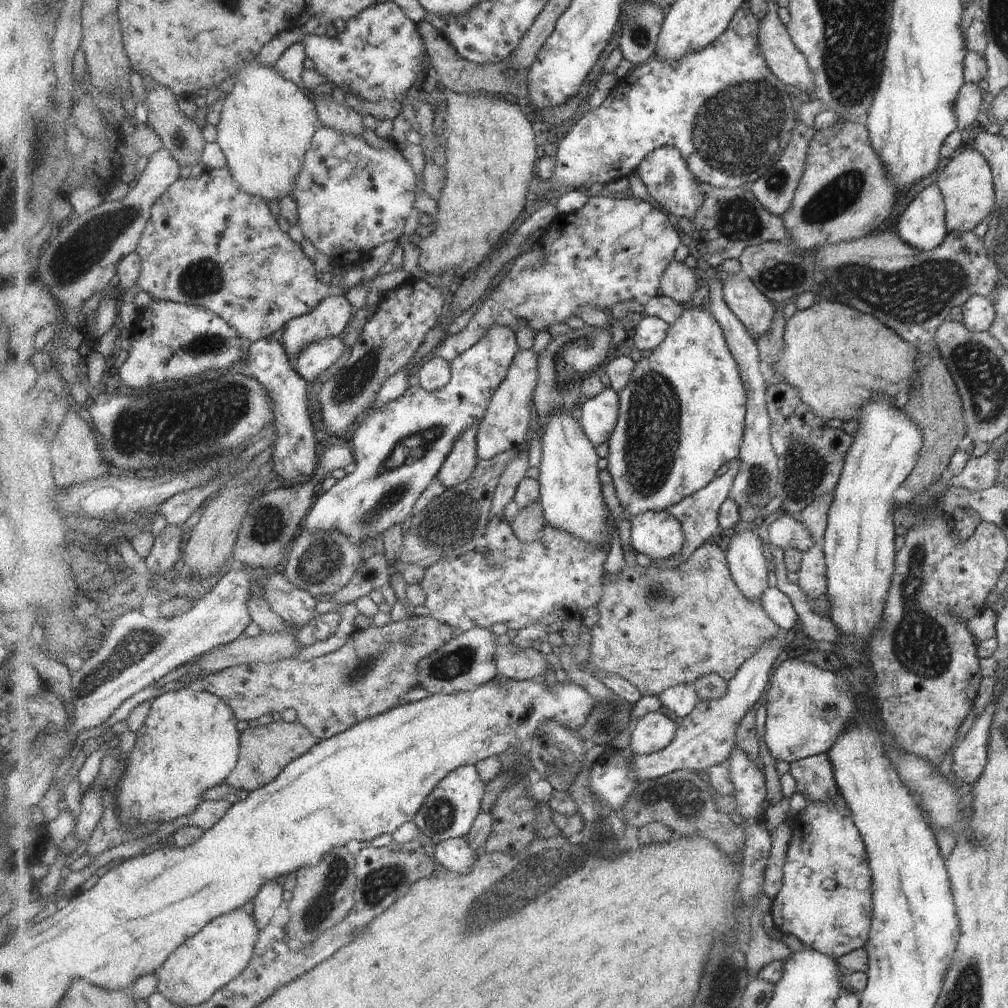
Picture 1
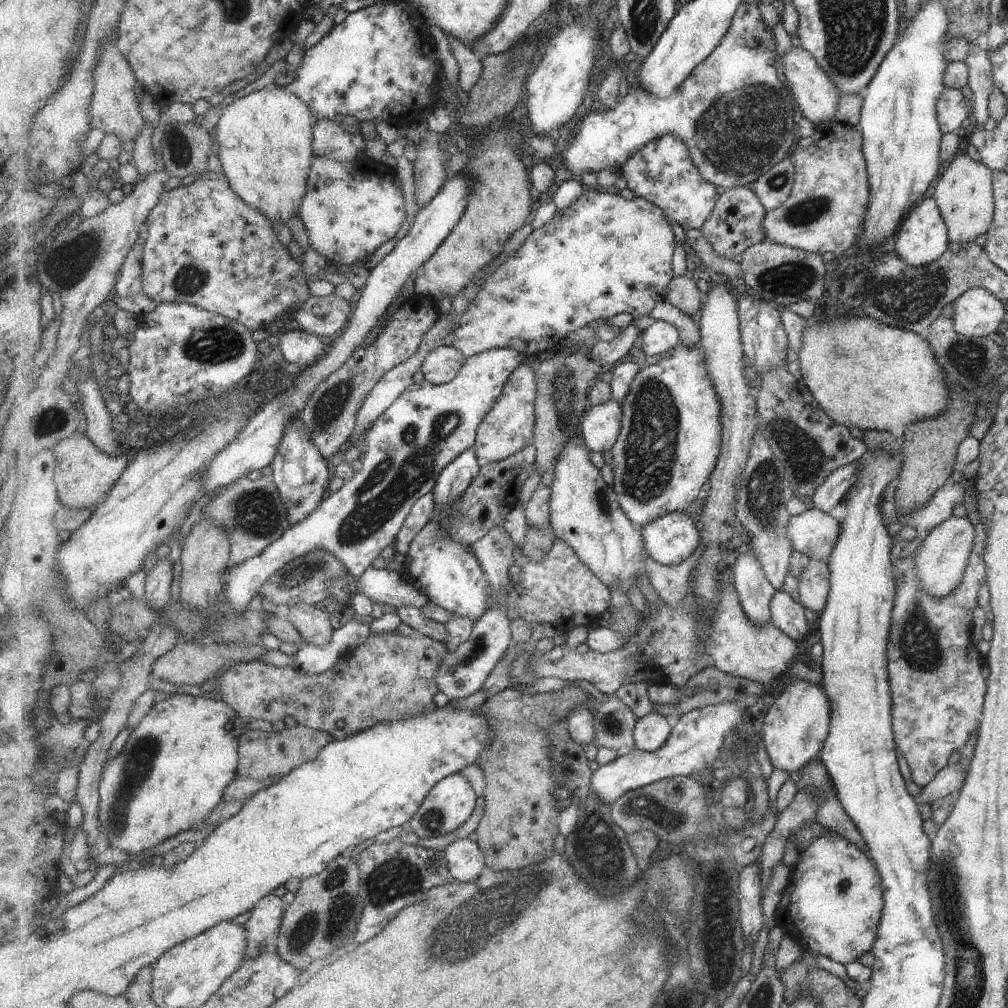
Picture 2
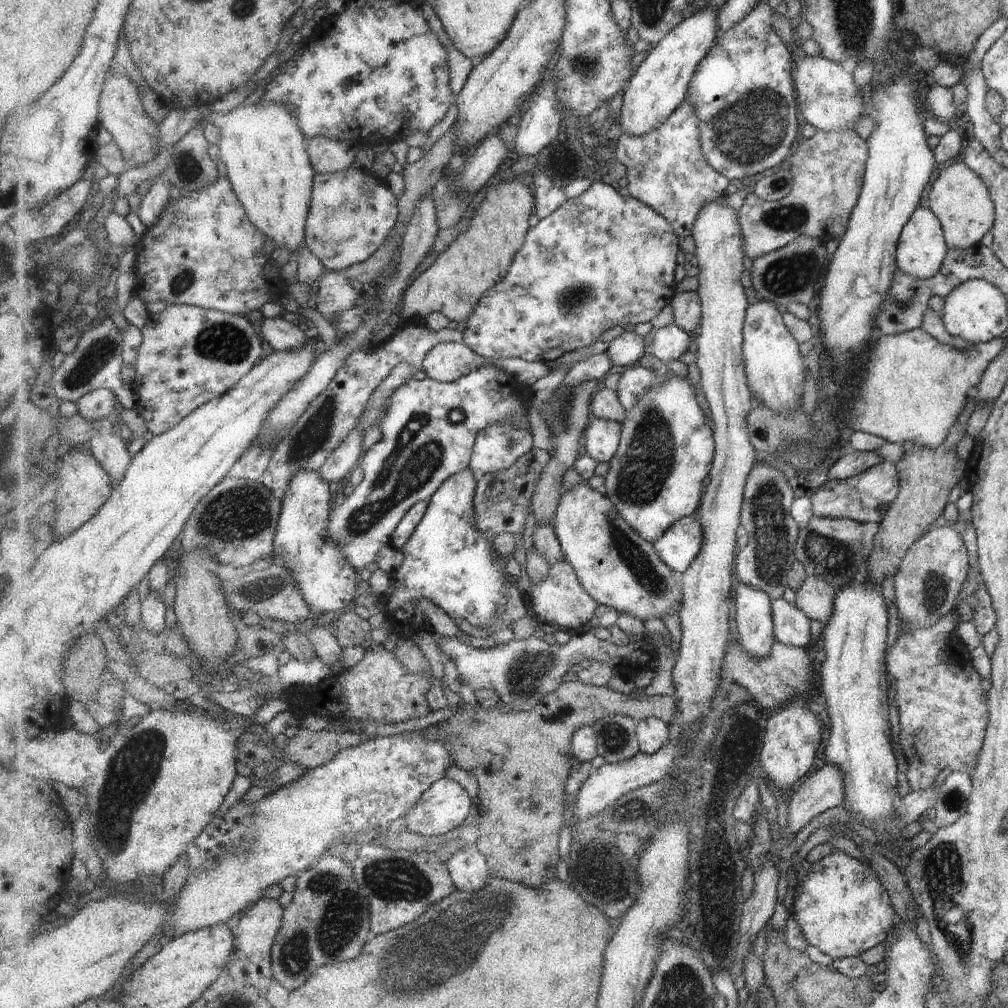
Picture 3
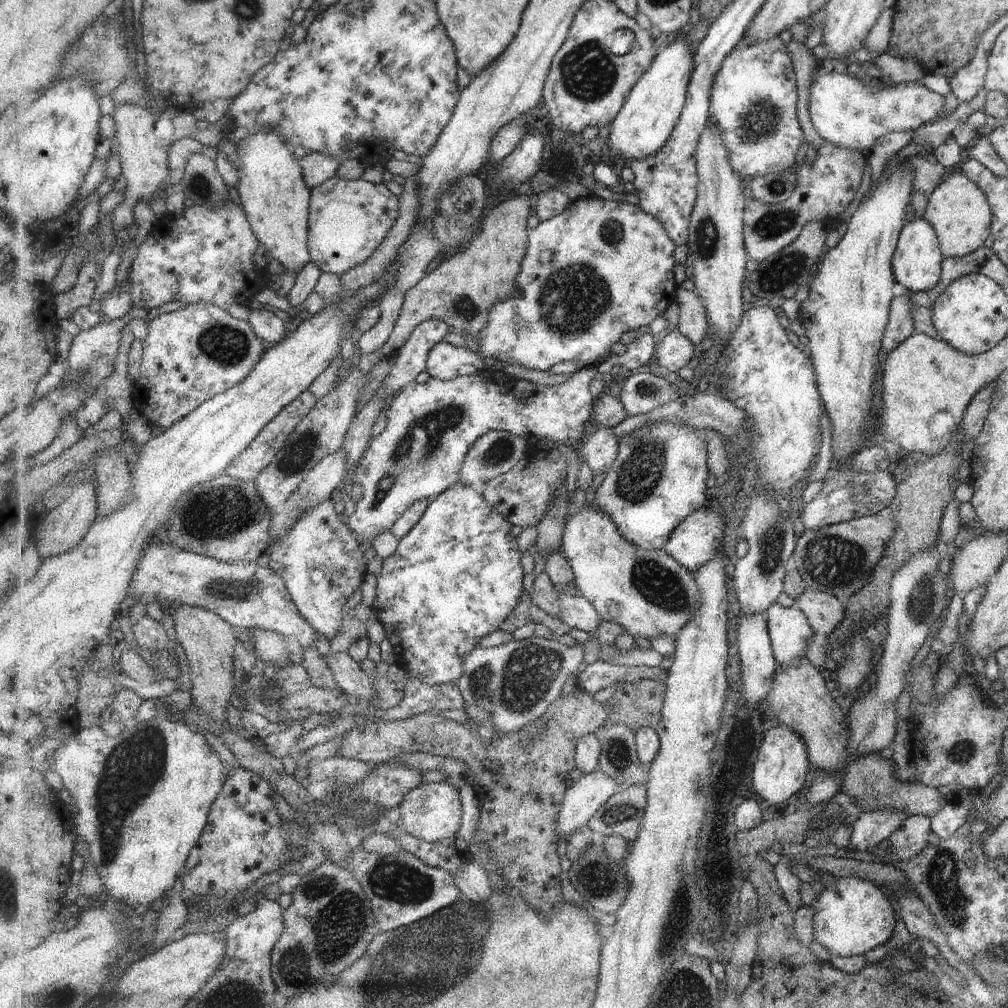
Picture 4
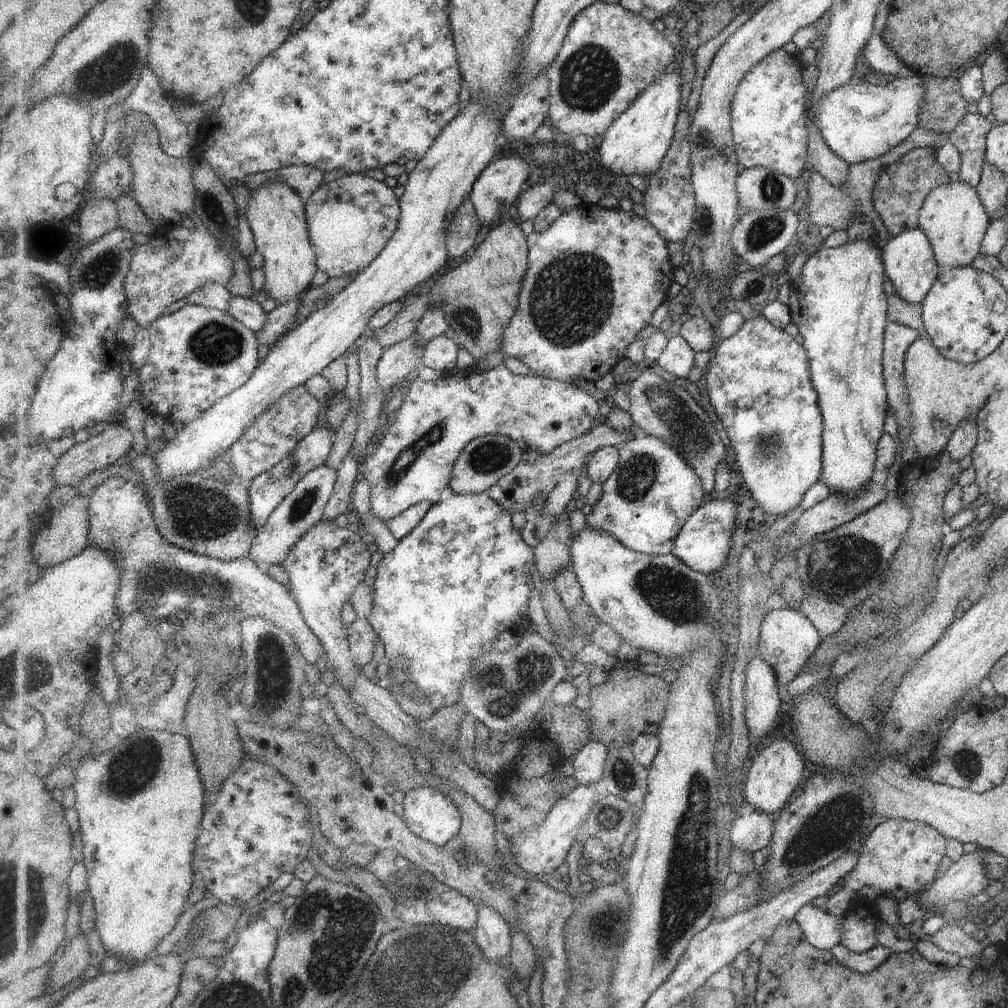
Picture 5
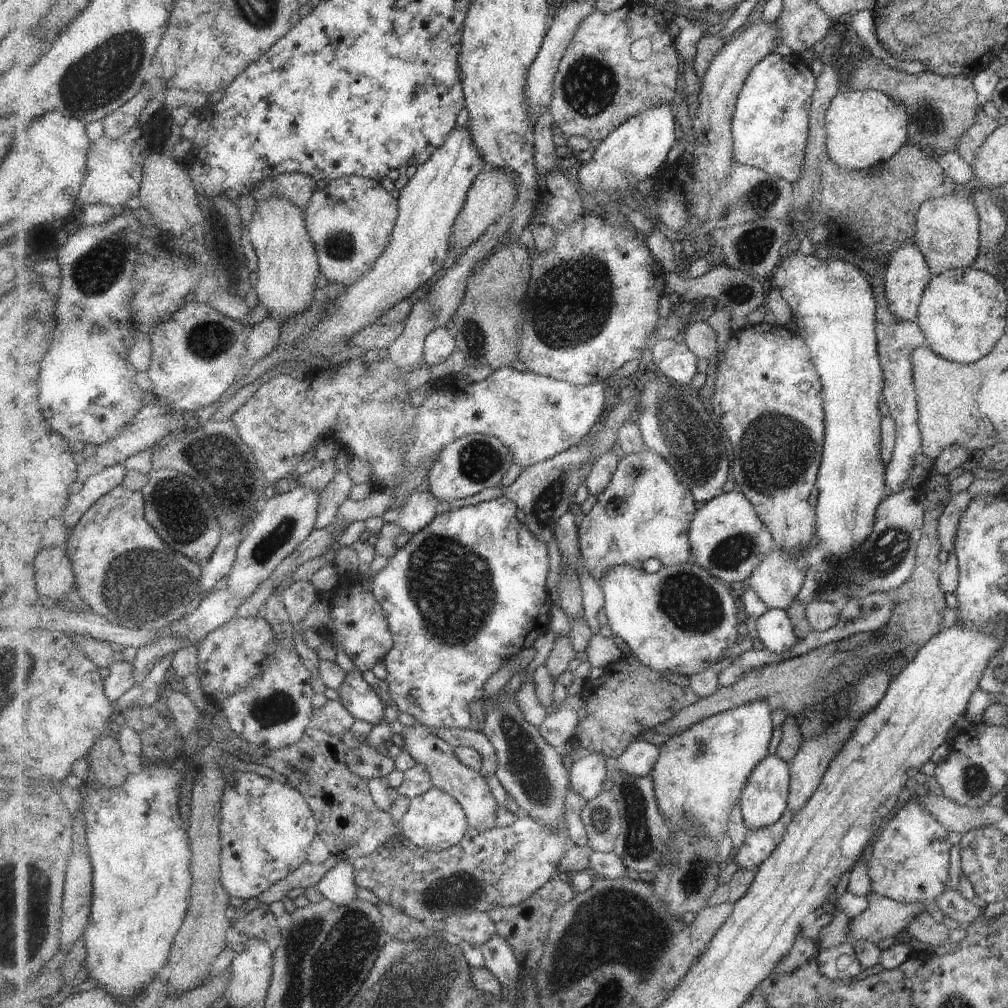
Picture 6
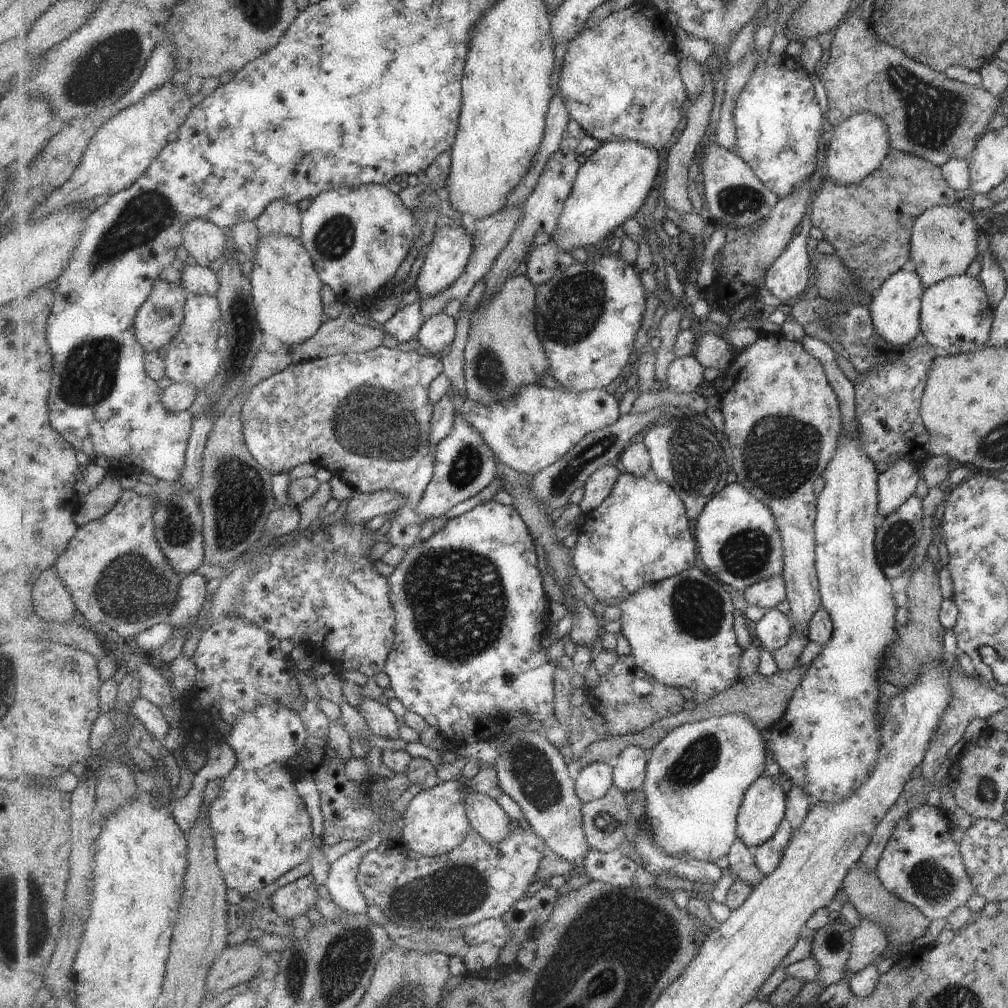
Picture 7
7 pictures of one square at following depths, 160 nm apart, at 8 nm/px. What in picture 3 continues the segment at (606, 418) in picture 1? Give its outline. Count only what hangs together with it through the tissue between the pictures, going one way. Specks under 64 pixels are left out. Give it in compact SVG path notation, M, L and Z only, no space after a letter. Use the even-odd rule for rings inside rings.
M593 418L585 435L587 455L597 462L610 462L618 455L623 426L618 421Z

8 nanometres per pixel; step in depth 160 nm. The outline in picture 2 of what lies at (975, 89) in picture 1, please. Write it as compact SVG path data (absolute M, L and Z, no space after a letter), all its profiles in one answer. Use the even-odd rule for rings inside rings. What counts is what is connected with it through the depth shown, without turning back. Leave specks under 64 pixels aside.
M943 89L935 101L936 119L943 136L961 126L969 117L969 103L963 98L960 89Z

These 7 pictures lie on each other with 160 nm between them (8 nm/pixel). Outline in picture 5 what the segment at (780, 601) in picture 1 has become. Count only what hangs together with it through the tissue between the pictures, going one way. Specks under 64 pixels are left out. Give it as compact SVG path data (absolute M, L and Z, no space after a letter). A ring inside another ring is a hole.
M787 608L768 612L761 626L760 641L765 644L765 648L761 648L763 658L769 660L771 666L776 669L778 683L786 686L799 675L799 672L804 671L807 660L819 645L819 636L817 630L807 620L807 616L804 616L801 611Z

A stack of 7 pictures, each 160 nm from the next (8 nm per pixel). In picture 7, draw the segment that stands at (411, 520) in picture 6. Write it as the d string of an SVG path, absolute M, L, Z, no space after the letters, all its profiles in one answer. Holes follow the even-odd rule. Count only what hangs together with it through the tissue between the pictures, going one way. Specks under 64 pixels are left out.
M379 347L368 353L349 353L333 355L326 359L317 359L301 364L289 365L279 374L257 383L248 394L248 399L242 408L241 420L244 426L244 437L253 458L259 461L269 472L275 475L286 474L299 464L312 462L318 467L324 467L333 476L341 477L355 490L373 493L373 488L379 491L392 490L403 493L410 500L413 508L421 502L428 489L428 484L434 479L436 463L436 446L430 442L431 427L434 418L434 405L430 401L430 386L433 381L444 373L444 364L432 355L421 355L415 351L403 352L398 349Z

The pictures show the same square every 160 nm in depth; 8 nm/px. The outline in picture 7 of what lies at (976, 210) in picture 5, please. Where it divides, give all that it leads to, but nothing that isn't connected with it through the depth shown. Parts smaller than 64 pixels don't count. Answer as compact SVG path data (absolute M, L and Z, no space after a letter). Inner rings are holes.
M963 204L953 207L931 207L925 209L912 224L908 242L908 266L918 276L919 282L930 287L940 280L965 275L967 267L971 264L976 253L976 232L979 221L967 211Z

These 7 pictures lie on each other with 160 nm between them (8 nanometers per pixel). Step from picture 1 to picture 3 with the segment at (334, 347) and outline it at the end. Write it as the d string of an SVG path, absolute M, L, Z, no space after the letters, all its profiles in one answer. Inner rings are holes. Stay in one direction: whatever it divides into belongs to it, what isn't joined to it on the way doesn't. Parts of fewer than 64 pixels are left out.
M281 316L265 319L261 325L261 339L265 340L275 351L295 352L307 344L309 338L305 332Z

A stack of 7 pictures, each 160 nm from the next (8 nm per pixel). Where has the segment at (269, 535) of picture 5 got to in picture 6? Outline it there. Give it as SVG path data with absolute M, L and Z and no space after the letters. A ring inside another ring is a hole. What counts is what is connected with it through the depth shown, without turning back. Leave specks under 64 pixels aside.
M300 483L289 492L269 495L263 503L259 518L255 520L255 526L245 534L239 546L237 560L228 576L229 586L209 594L199 606L190 610L187 618L176 621L169 628L189 642L199 642L230 622L233 616L237 616L239 606L251 598L260 588L261 582L265 582L277 570L277 566L293 554L297 546L305 542L311 531L315 530L315 522L319 516L319 498L321 492L315 492Z

